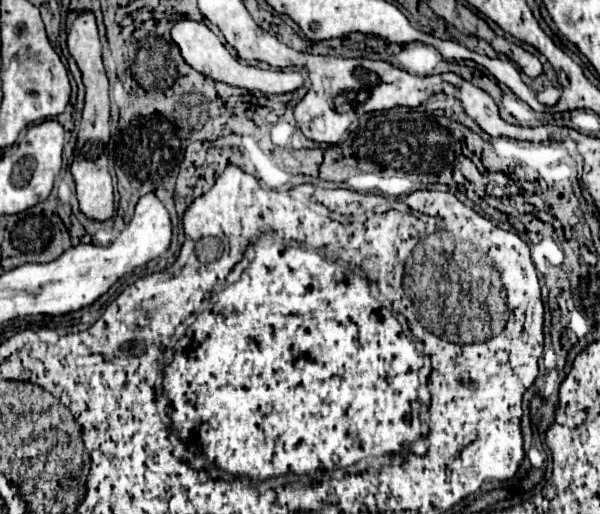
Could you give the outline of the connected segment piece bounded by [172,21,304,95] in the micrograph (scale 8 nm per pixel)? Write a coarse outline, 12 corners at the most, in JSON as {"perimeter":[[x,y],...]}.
{"perimeter":[[178,21],[172,39],[202,75],[250,91],[292,93],[294,71],[238,63],[204,23]]}

